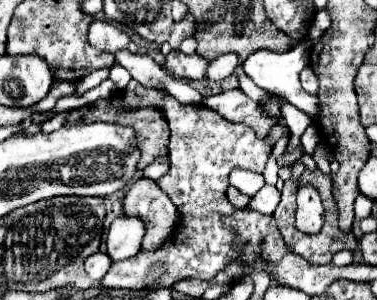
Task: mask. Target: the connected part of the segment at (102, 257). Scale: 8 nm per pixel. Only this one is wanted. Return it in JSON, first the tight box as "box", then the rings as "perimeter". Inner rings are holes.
{"box":[85,252,111,282],"perimeter":[[[97,252],[97,254],[91,254],[87,260],[85,260],[85,272],[91,276],[91,280],[99,282],[105,272],[109,270],[111,266],[111,258],[105,254],[105,252]]]}

